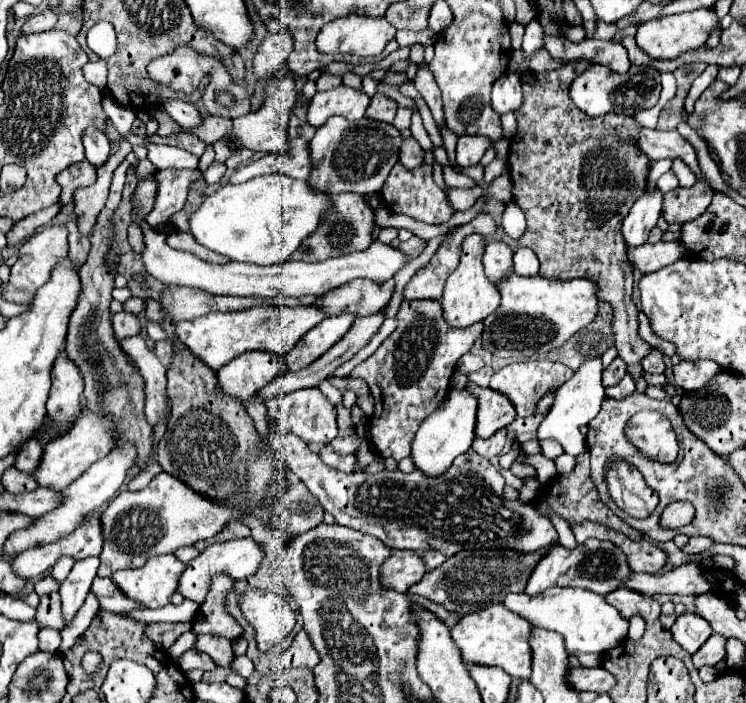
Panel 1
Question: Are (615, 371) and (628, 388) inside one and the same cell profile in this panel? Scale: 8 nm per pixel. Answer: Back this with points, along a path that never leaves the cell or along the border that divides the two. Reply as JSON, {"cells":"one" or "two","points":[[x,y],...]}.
{"cells":"two","points":[[606,389],[608,387],[616,386],[617,384],[619,384],[619,382],[621,382],[621,380],[625,377],[625,374],[627,373]]}

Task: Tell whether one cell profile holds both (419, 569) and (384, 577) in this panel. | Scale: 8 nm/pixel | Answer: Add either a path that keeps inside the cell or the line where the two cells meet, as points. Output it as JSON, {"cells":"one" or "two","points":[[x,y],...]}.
{"cells":"one","points":[[406,572]]}

